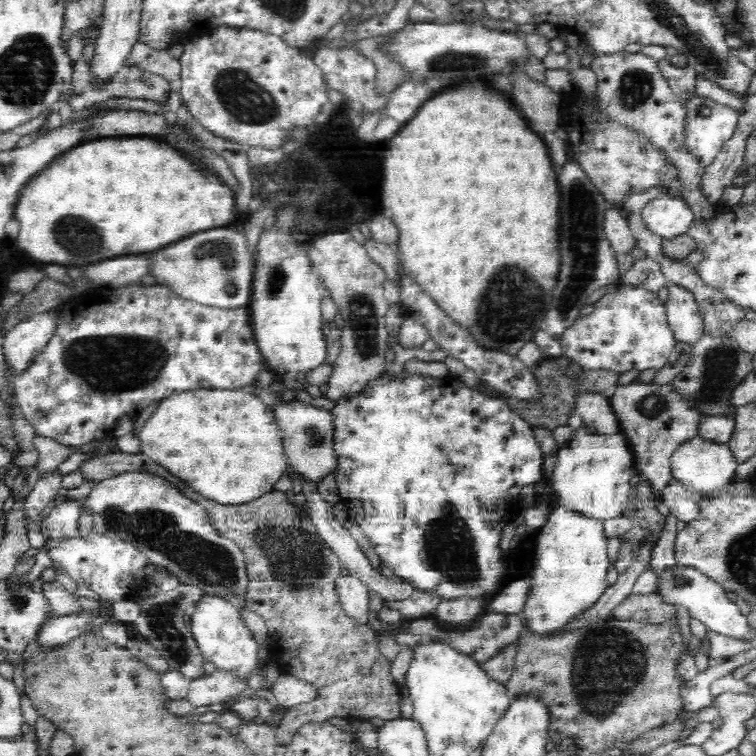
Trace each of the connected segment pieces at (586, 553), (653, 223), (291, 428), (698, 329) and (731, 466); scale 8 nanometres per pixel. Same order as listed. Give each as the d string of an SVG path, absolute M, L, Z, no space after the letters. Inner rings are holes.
M556 508L548 516L546 524L538 530L537 542L532 546L535 562L525 573L528 590L518 617L528 633L536 637L554 637L563 633L564 628L575 624L585 612L592 610L610 586L606 581L606 570L610 566L606 554L607 541L603 535L602 522Z
M665 191L639 208L644 226L662 238L684 234L696 214L681 195Z
M270 371L260 372L254 386L259 386L260 399L264 401L273 413L280 429L280 435L283 441L283 449L287 456L287 462L296 470L306 474L306 477L318 482L328 474L331 474L336 464L336 455L332 442L332 417L328 410L322 407L314 407L302 403L297 399L292 399L286 403L277 404L280 393L270 393L266 386L275 378Z
M679 286L669 287L667 321L676 344L694 346L704 334L704 319L694 296Z
M698 435L693 437L672 453L670 459L671 473L680 484L689 486L703 497L714 495L729 483L729 478L735 475L738 463L727 445L714 445L698 438Z

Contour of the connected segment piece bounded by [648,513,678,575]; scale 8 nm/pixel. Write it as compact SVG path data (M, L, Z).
M665 513L664 530L662 530L662 536L658 540L658 544L653 548L650 554L649 567L653 571L660 575L667 569L673 568L676 562L676 556L674 556L674 544L677 538L677 524L678 519L674 518L671 514Z

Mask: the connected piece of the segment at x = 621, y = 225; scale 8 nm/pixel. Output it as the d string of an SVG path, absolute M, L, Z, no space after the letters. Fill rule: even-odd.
M608 207L605 212L603 230L615 256L618 257L621 273L631 265L633 259L630 257L630 250L634 248L635 241L626 227L626 221L620 219L619 212L614 208Z

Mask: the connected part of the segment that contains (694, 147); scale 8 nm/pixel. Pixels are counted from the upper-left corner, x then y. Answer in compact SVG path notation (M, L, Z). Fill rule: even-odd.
M690 91L686 96L681 97L681 105L684 107L683 118L683 141L686 151L692 158L696 158L698 165L706 170L715 164L716 157L722 152L724 144L732 138L733 130L737 123L737 110L732 105L720 103L704 95L698 95ZM702 104L708 104L712 108L712 115L707 118L700 118L696 115L696 108Z

